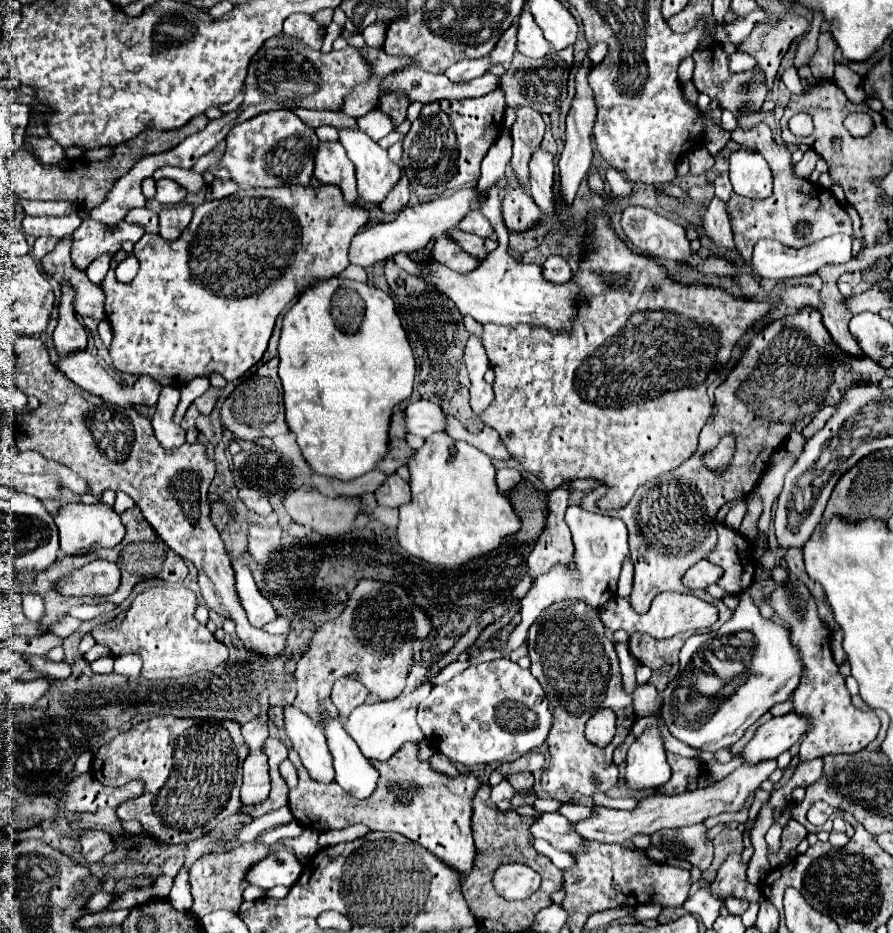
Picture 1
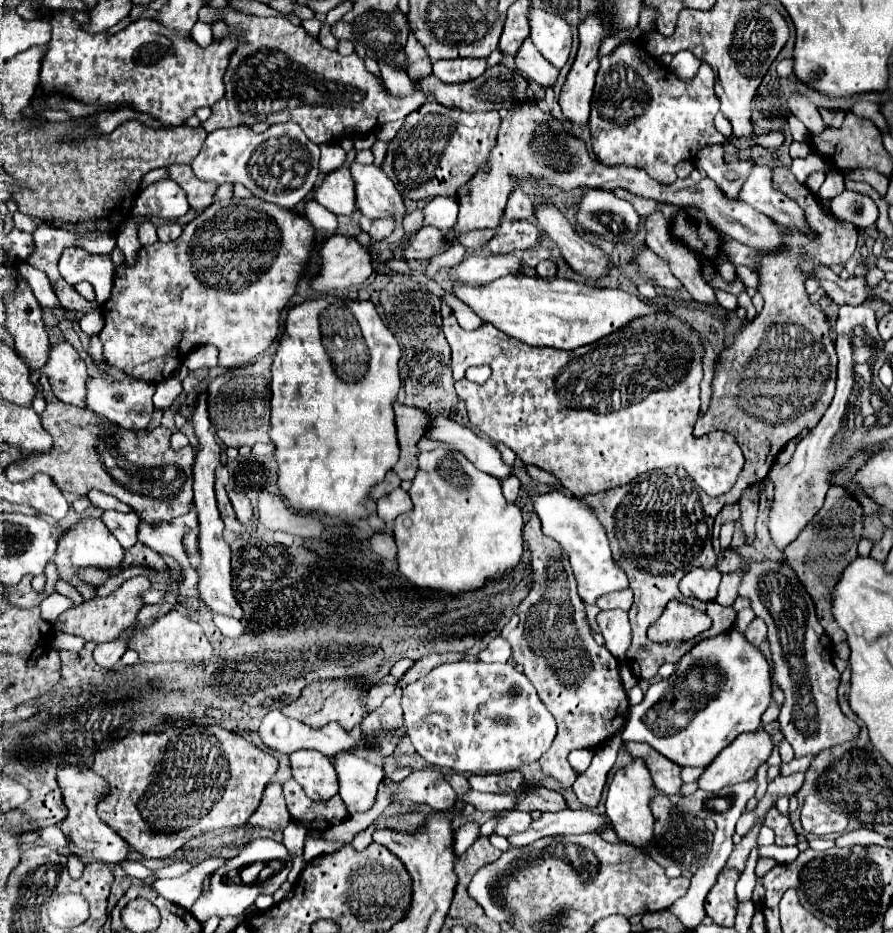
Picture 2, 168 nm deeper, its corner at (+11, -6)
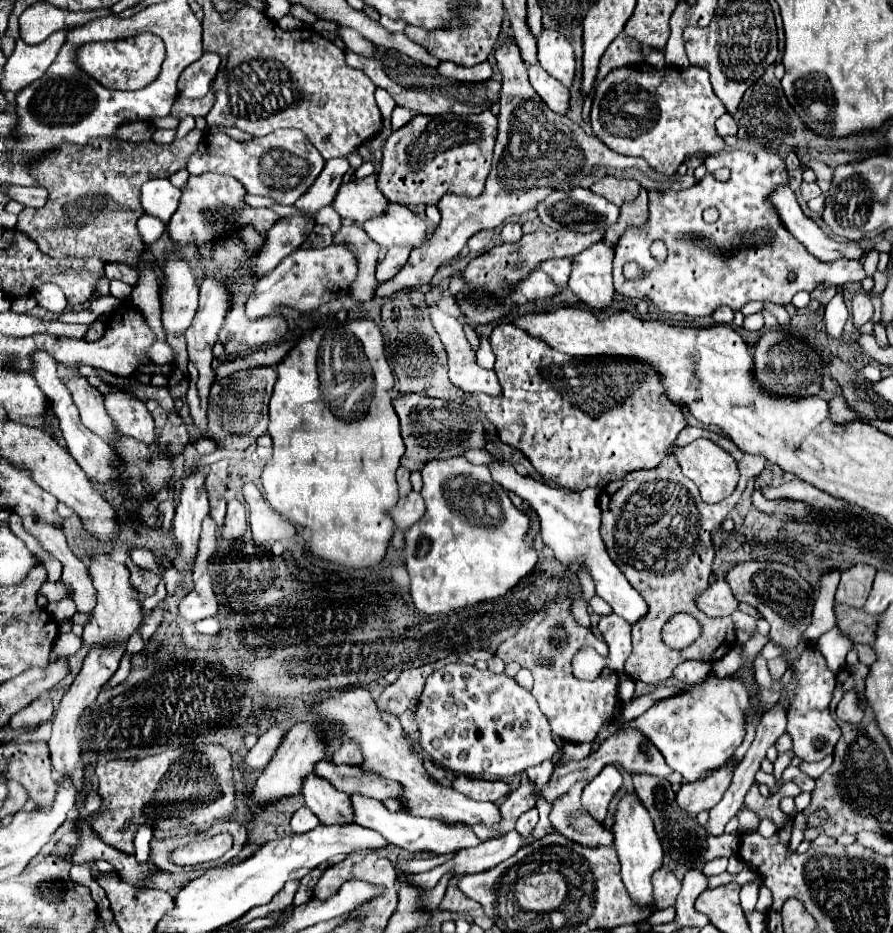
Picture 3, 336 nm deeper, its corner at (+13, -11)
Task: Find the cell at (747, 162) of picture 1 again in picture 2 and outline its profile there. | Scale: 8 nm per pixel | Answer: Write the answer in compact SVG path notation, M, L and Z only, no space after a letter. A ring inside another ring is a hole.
M755 166L747 178L747 182L743 184L739 198L747 204L751 204L753 208L757 208L759 212L767 214L769 218L775 218L777 224L785 226L785 228L795 228L801 234L805 234L807 238L815 238L815 234L809 230L803 208L787 198L783 192L775 190L773 186L773 174L769 166Z

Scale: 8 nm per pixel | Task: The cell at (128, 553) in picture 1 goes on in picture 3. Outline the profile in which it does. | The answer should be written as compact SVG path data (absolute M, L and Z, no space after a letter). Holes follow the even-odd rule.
M45 581L41 585L41 591L39 591L43 597L47 597L49 601L59 601L61 598L64 598L68 594L68 588L64 585L61 585L60 582L51 582Z

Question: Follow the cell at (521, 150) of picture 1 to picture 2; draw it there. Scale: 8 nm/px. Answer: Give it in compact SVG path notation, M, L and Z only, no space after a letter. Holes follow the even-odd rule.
M517 186L509 196L509 202L505 208L505 218L507 220L527 220L533 216L533 212L535 212L535 208L533 208L531 198L527 194L523 194L521 186Z

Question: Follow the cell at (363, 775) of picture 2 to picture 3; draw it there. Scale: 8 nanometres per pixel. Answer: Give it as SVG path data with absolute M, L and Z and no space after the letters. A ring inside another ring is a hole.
M359 793L351 795L351 803L353 803L353 823L357 823L361 827L375 829L389 843L405 847L407 851L413 851L413 853L431 851L435 855L443 855L443 853L451 853L451 851L457 851L457 849L477 847L479 843L483 843L469 829L449 827L449 825L437 823L437 819L423 819L423 817L415 817L411 813L391 813L391 811L387 811L387 807L381 801L371 799L371 797L363 797Z

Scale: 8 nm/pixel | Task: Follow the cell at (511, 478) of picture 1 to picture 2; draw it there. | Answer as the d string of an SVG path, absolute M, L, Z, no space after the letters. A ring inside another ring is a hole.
M507 478L507 480L501 482L501 486L503 486L503 494L505 494L507 502L515 502L519 488L521 488L521 482L517 478Z

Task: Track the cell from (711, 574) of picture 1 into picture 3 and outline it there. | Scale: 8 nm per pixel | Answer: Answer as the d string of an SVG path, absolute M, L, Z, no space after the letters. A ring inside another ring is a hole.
M717 579L695 597L695 605L709 617L723 617L731 615L739 603L735 601L731 587L723 579Z

